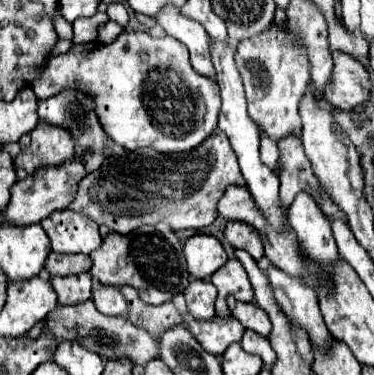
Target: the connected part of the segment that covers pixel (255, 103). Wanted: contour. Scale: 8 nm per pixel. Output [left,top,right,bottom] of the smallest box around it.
[234,23,308,143]

